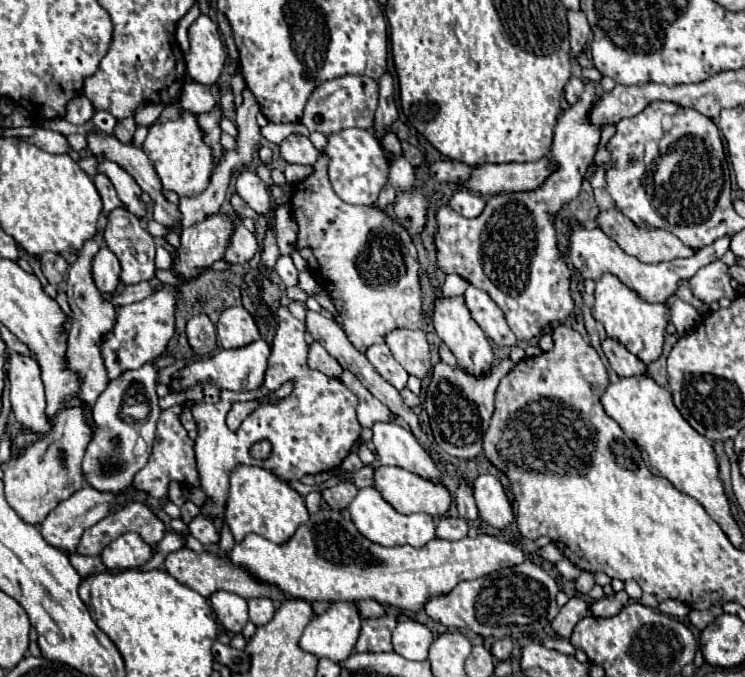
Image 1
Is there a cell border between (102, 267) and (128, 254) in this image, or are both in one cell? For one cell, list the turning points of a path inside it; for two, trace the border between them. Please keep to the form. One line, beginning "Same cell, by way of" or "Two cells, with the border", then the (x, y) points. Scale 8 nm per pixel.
Two cells, with the border (104, 244), (107, 244), (107, 247), (111, 249), (111, 251), (115, 253), (115, 255), (119, 258), (121, 266), (121, 285)

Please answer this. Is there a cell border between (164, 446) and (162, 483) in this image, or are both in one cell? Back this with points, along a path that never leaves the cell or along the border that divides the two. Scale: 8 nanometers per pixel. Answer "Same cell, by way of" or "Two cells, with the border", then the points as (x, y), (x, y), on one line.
Same cell, by way of (170, 464), (164, 472)

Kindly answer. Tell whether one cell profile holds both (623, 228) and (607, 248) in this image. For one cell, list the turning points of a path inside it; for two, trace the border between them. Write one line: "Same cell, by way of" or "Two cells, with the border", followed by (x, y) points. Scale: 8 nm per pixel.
Two cells, with the border (598, 226), (613, 241), (616, 241), (625, 253), (637, 257), (643, 263), (655, 264), (678, 258), (689, 258), (695, 255), (696, 250)

